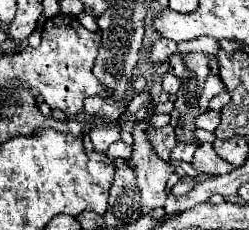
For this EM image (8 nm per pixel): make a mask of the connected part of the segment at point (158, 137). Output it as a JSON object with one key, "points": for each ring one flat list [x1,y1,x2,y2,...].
{"points":[[166,125,166,127,160,127,160,129,152,129,148,135,152,135,152,143,156,143,156,153,160,155,160,159,170,161,170,151,176,145,174,129,170,125]]}

